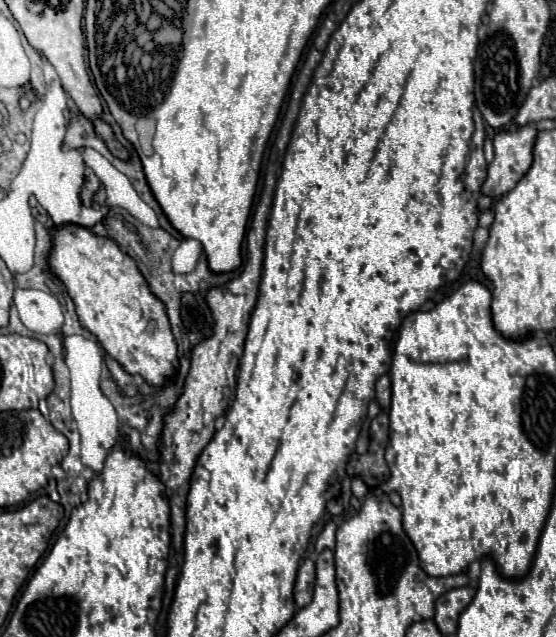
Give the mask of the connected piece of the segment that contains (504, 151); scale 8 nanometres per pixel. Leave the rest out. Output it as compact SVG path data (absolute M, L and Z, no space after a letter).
M522 126L518 130L496 134L496 138L494 138L494 160L492 160L492 164L488 164L488 178L482 184L484 194L492 196L496 192L496 198L500 198L502 194L512 190L520 182L520 178L532 166L532 150L534 150L536 136L538 136L538 130L534 126Z

